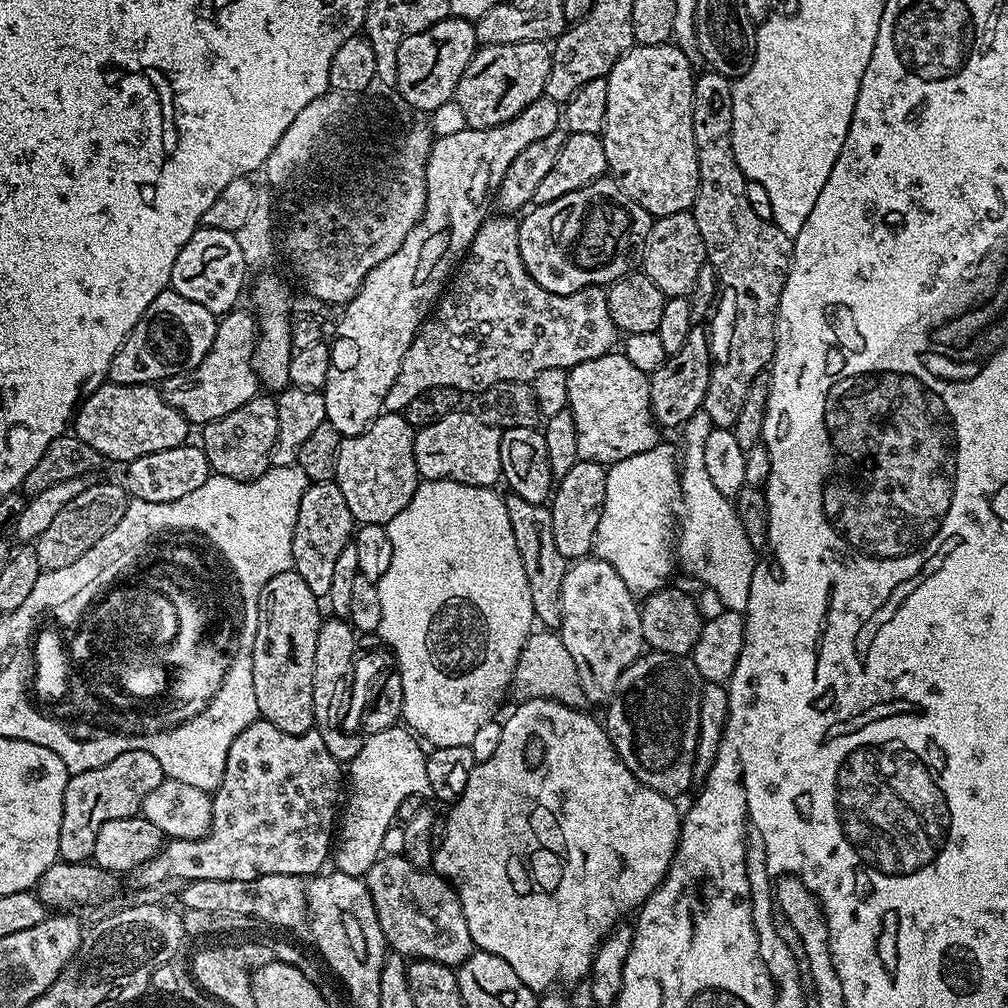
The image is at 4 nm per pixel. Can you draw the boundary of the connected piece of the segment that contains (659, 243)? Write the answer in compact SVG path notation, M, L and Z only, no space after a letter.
M691 211L655 217L642 245L642 260L643 256L642 271L654 286L658 286L658 290L664 292L665 297L691 294L698 282L698 270L702 270L708 258L702 234L698 234L698 222Z

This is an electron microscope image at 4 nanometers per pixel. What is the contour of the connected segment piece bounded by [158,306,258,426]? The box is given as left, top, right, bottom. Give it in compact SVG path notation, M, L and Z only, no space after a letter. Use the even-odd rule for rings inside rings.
M237 306L231 312L223 313L216 325L214 342L200 365L159 381L162 398L166 398L174 410L183 414L189 425L203 426L218 418L226 418L226 414L238 410L238 406L250 402L250 398L258 394L256 370L252 366L252 355L256 353L258 320L249 309L248 312L243 306Z

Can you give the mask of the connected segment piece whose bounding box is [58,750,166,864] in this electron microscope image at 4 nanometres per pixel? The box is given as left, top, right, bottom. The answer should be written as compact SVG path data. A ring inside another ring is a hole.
M130 750L119 754L106 766L86 773L69 775L64 805L62 806L62 830L58 838L59 859L69 864L82 864L92 859L94 838L105 822L114 818L130 818L141 811L146 794L155 790L166 779L158 758L148 750Z

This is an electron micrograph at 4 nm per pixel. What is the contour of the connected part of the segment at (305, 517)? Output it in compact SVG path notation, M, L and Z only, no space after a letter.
M312 482L298 502L298 518L294 522L292 539L292 567L310 586L310 594L326 598L330 594L330 578L334 575L334 561L353 539L354 521L346 498L335 482Z

